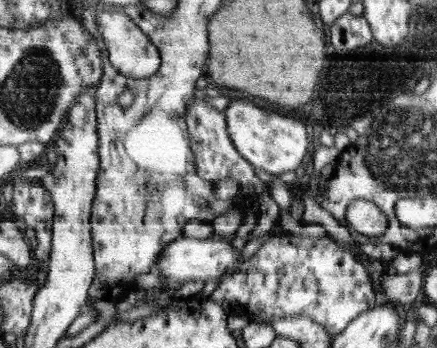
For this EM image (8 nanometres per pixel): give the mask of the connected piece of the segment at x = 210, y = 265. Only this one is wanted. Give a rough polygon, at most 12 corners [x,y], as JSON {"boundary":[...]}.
{"boundary":[[183,237],[154,271],[171,290],[191,279],[221,279],[242,267],[241,249]]}

